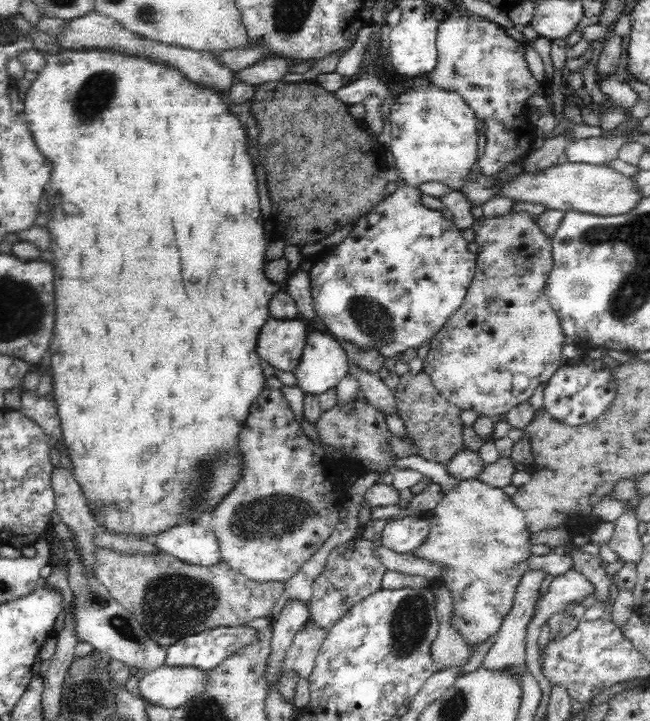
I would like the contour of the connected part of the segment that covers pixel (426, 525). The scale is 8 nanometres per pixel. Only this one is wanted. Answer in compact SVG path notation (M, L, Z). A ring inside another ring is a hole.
M404 515L401 519L390 521L381 537L384 547L398 554L415 554L428 540L432 523L426 515Z

